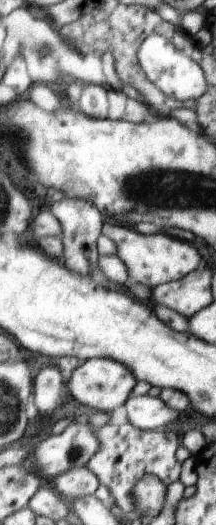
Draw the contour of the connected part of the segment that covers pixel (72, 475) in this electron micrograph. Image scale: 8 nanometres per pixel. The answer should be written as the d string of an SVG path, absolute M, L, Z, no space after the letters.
M87 466L72 468L54 480L55 490L67 501L94 495L99 485L98 477Z

